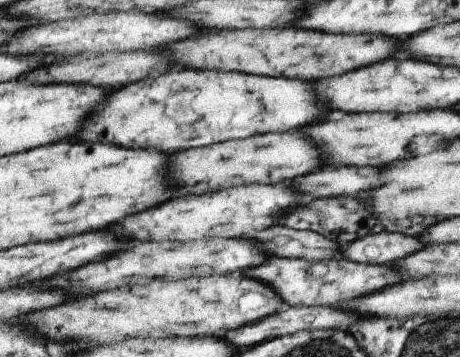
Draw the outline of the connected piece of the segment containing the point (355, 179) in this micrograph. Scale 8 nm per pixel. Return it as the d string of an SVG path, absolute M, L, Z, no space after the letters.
M322 167L300 177L294 189L312 197L356 195L376 187L376 179L380 179L378 167Z

